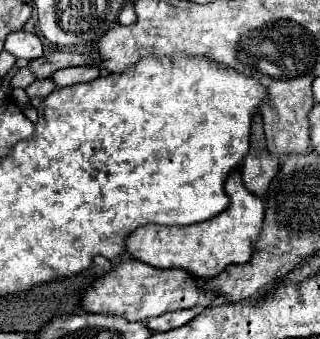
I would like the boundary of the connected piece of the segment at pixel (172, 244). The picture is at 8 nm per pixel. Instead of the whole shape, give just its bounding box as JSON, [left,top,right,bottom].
[125,170,265,280]

